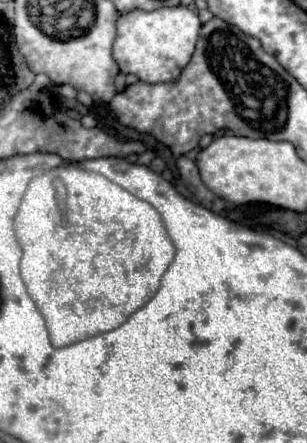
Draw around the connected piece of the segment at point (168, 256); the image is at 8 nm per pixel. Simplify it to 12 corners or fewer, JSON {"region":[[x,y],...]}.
{"region":[[74,165],[16,215],[54,347],[122,325],[174,259],[150,203]]}

